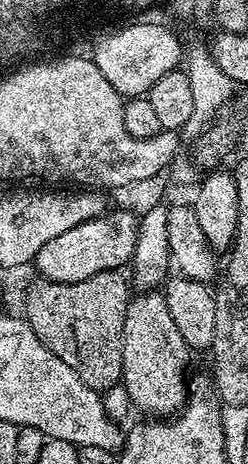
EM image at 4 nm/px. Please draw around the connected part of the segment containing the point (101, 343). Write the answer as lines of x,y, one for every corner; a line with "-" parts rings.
121,270
99,272
75,284
59,284
38,277
25,294
23,317
39,340
63,364
75,368
79,380
92,390
106,392
122,385
123,320
131,297
131,282

